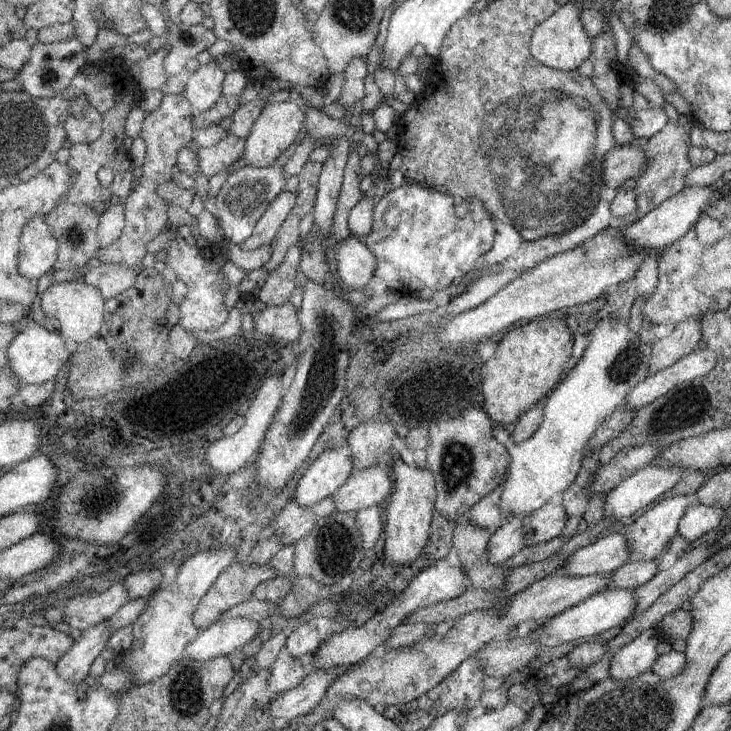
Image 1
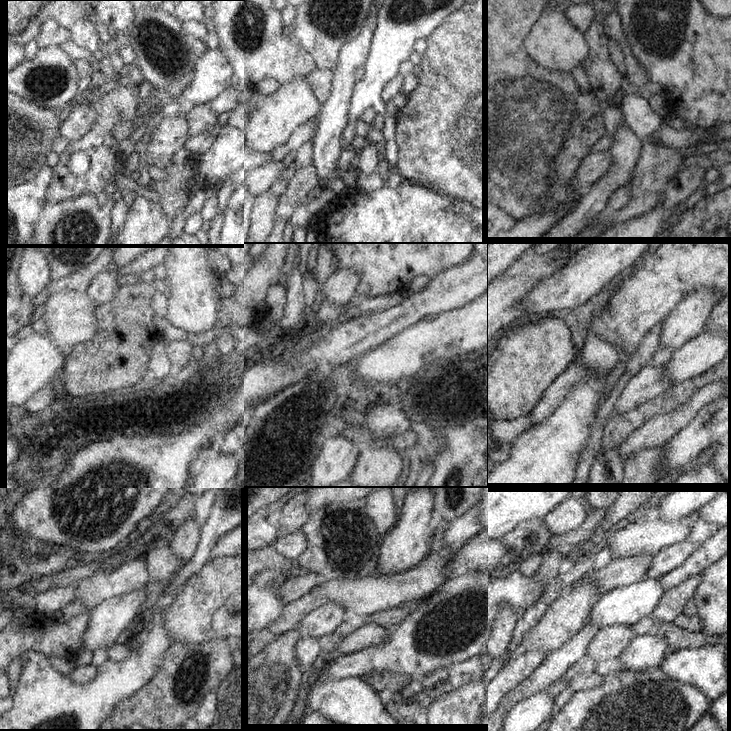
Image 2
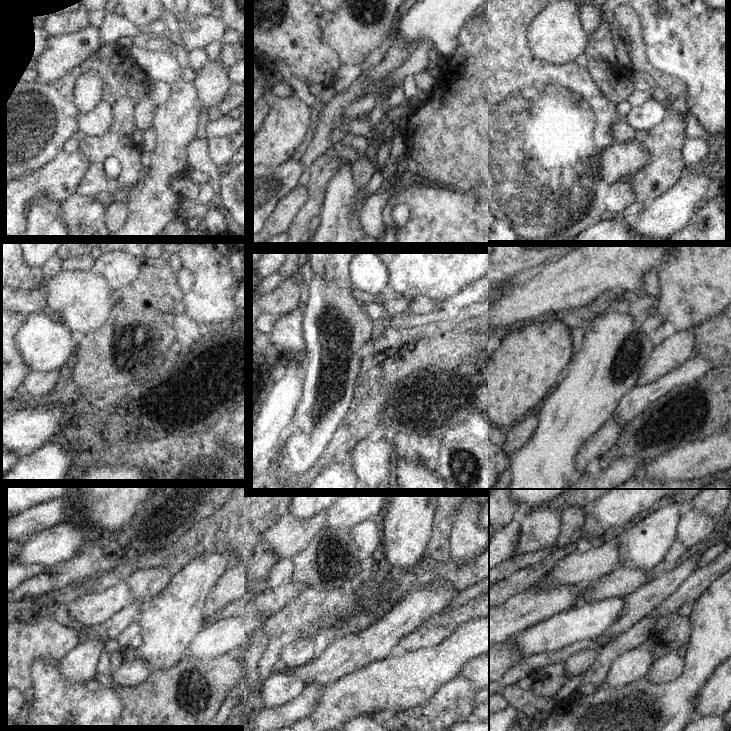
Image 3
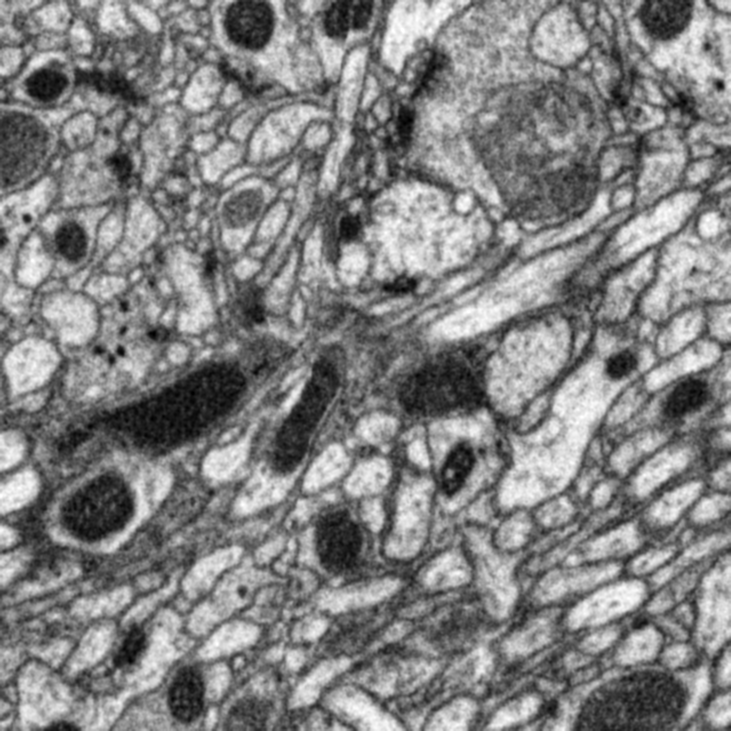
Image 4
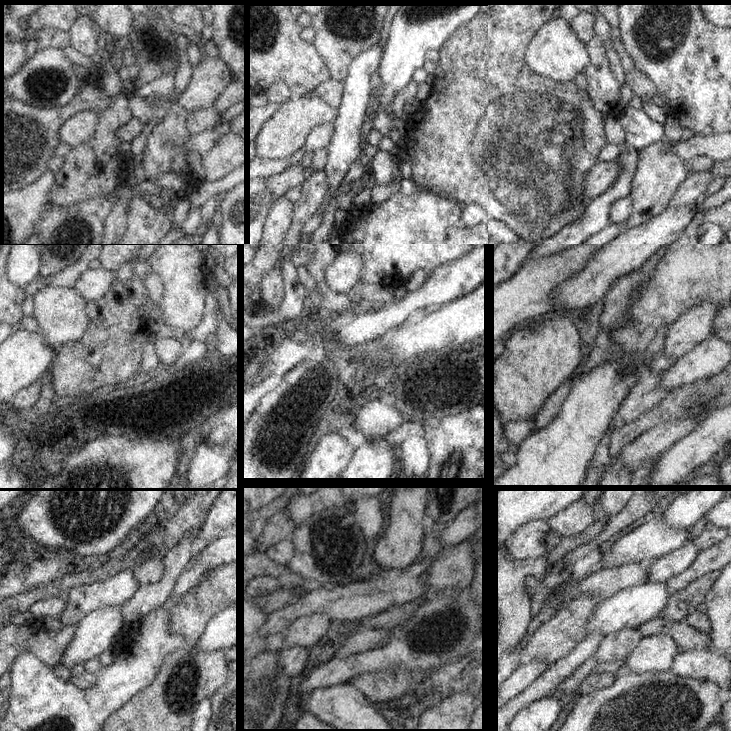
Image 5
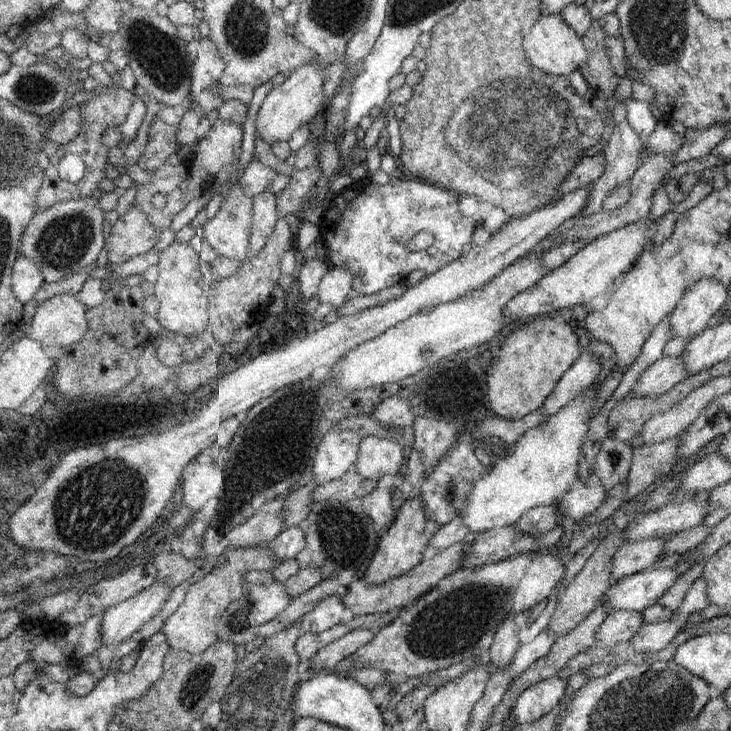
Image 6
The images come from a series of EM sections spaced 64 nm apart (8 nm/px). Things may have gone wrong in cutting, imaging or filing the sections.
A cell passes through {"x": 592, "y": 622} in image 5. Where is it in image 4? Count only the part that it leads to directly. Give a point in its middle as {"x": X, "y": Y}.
{"x": 626, "y": 596}

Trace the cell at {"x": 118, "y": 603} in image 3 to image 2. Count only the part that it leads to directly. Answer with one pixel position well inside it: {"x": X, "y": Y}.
{"x": 91, "y": 593}

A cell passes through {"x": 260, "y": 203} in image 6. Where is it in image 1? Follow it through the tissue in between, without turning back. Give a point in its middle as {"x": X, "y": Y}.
{"x": 267, "y": 228}

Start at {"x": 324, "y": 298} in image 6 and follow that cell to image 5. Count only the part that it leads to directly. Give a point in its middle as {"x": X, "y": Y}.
{"x": 344, "y": 276}

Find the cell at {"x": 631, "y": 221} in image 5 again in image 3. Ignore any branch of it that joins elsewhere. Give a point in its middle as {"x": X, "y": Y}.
{"x": 665, "y": 141}

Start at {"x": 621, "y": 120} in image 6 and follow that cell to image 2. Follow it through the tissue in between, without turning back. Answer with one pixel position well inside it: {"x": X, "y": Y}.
{"x": 627, "y": 149}

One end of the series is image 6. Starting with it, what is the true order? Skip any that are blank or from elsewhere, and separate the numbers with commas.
6, 2, 5, 4, 1, 3

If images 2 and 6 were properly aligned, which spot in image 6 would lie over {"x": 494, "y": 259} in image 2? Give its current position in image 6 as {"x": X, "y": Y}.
{"x": 497, "y": 258}

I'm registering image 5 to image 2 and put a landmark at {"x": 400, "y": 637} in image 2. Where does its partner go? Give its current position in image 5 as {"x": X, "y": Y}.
{"x": 391, "y": 642}

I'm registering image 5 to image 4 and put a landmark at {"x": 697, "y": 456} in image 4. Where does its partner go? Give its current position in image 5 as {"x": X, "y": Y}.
{"x": 702, "y": 460}

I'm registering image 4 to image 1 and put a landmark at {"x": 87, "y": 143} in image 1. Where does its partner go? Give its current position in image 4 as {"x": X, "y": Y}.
{"x": 86, "y": 150}

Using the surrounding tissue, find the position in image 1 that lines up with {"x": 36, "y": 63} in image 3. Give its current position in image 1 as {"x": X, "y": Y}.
{"x": 29, "y": 73}

